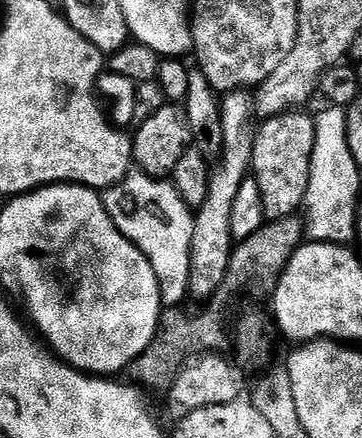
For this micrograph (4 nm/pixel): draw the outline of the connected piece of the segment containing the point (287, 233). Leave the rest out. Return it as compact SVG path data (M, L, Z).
M291 215L285 219L273 219L265 222L250 237L239 240L235 244L230 269L218 288L215 296L203 305L188 307L169 307L160 316L160 330L156 332L154 341L138 358L134 360L130 368L131 382L147 389L149 392L161 391L167 393L172 390L178 373L193 357L199 357L205 353L220 353L230 343L230 321L228 325L228 302L235 295L240 295L244 290L252 291L256 299L271 296L275 291L290 257L298 250L300 244L305 242L303 218Z

